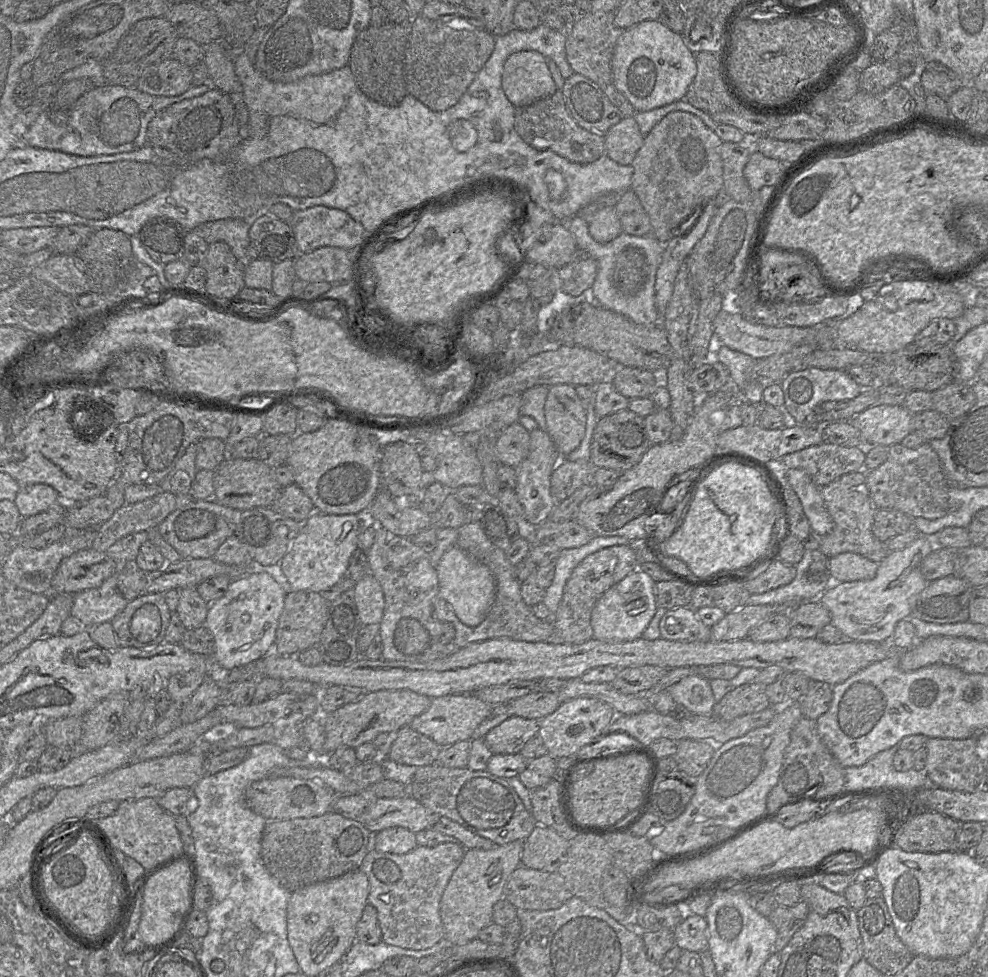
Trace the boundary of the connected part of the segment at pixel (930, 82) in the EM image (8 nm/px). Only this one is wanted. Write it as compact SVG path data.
M927 62L921 77L922 86L928 94L947 99L964 85L963 79L940 62Z

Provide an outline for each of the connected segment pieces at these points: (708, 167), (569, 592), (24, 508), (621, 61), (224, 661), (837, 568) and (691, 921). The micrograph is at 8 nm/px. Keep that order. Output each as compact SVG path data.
M674 111L666 115L644 137L631 166L633 175L630 189L638 196L649 216L652 234L660 243L681 236L700 217L704 207L713 200L723 187L723 162L720 146L723 141L694 114Z
M619 545L601 549L583 559L572 571L562 600L551 621L556 632L552 644L582 644L593 637L591 614L597 600L613 585L637 569L637 546Z
M47 484L21 485L14 504L22 518L41 513L62 500L55 489Z
M645 20L623 31L612 57L612 73L616 88L634 106L636 112L649 111L681 100L697 73L695 54L685 45L682 35L659 20Z
M253 567L244 576L233 579L226 594L209 605L205 626L215 641L211 658L222 670L256 662L272 652L287 591L275 569Z
M845 552L828 559L832 583L871 580L876 576L878 564L857 553Z
M691 915L673 930L675 944L682 950L702 952L708 949L708 924L705 917Z

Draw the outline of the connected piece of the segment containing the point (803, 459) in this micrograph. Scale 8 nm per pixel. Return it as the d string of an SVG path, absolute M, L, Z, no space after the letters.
M822 442L787 454L781 461L788 469L801 469L819 488L838 477L864 468L866 446L847 447Z

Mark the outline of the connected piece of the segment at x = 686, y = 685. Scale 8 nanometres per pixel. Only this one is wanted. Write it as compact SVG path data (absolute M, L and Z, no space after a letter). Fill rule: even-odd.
M690 675L666 689L672 698L691 714L712 716L716 704L708 679L701 675Z

